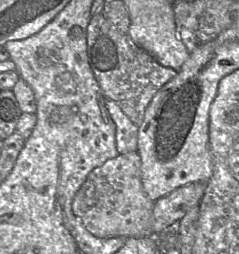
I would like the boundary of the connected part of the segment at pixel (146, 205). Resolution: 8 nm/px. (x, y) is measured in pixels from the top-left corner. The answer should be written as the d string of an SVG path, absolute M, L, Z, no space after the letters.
M137 152L119 154L93 169L86 177L73 198L72 211L93 236L136 238L147 226L155 202L143 189L140 165Z

